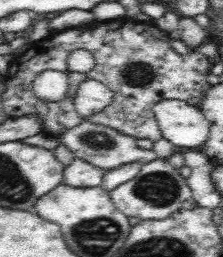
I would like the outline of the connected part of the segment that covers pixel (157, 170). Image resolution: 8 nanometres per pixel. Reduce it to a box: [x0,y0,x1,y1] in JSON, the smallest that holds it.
[109,157,191,220]

